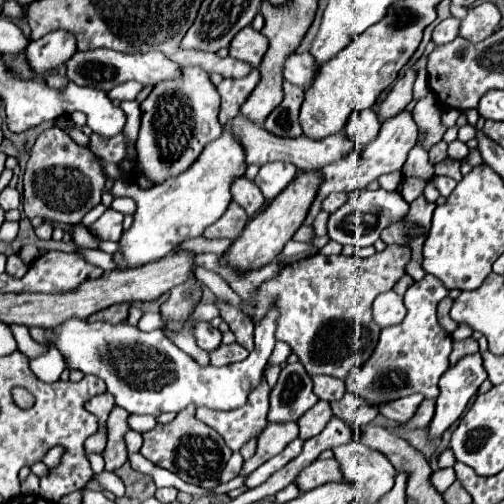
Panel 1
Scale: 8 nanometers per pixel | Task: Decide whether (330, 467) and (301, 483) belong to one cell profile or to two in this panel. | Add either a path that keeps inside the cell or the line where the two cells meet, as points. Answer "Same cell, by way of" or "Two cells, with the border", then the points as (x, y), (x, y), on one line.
Same cell, by way of (310, 476)

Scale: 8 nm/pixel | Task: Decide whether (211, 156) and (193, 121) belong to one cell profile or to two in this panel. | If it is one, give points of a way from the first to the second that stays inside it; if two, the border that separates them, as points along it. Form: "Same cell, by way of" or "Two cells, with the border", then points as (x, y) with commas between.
Two cells, with the border (193, 164), (198, 155), (206, 148), (206, 145), (210, 141), (214, 141), (215, 138), (218, 138), (219, 134), (222, 134)

